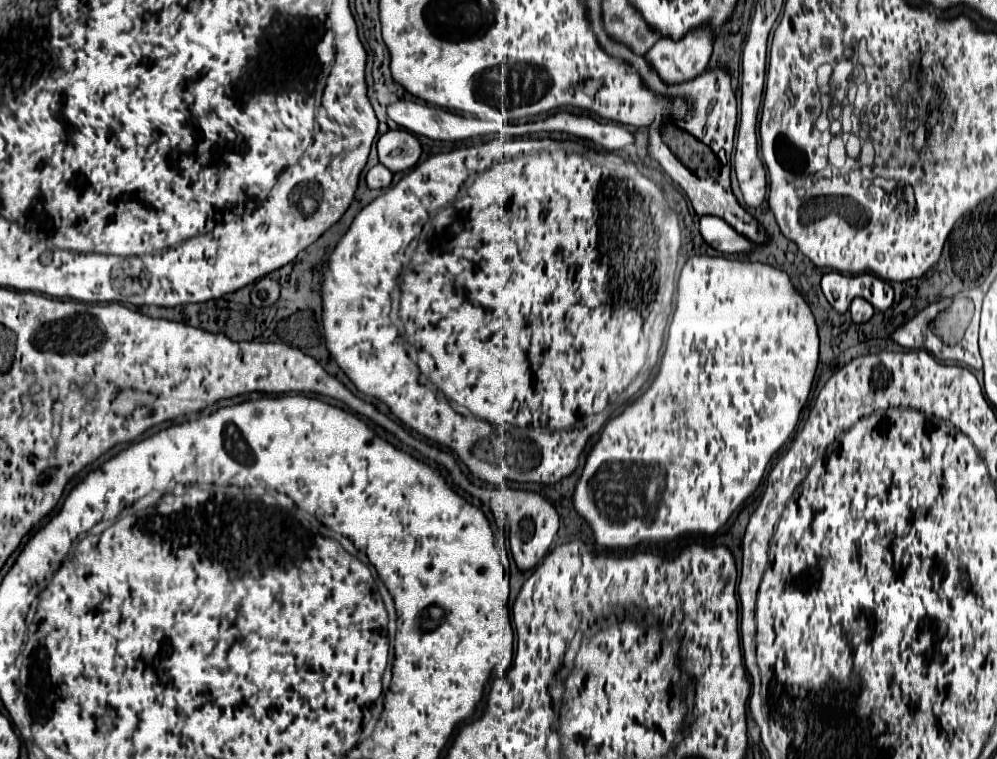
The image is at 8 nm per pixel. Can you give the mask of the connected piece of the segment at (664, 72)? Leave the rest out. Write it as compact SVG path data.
M702 25L682 39L660 39L646 57L652 67L660 73L660 77L668 85L676 85L682 81L690 81L692 75L702 73L708 67L712 55L714 35L708 25Z

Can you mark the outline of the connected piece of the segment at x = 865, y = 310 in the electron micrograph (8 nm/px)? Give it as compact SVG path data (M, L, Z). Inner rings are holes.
M856 297L856 299L852 301L852 305L850 305L850 313L852 313L854 323L864 323L864 321L868 321L868 319L872 317L874 307L872 307L866 299Z

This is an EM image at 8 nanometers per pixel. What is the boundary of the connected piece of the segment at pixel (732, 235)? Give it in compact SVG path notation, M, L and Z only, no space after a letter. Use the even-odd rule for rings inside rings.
M702 217L700 219L700 233L704 237L704 241L714 247L720 253L732 255L732 253L750 253L754 251L754 243L748 241L746 237L742 237L740 233L736 233L730 225L726 225L726 221L718 219L718 217Z

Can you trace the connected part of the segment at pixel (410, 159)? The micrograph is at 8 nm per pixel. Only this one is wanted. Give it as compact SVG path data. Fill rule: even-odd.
M404 129L388 131L378 139L380 163L388 167L392 173L412 169L418 163L420 153L422 149L418 139Z

